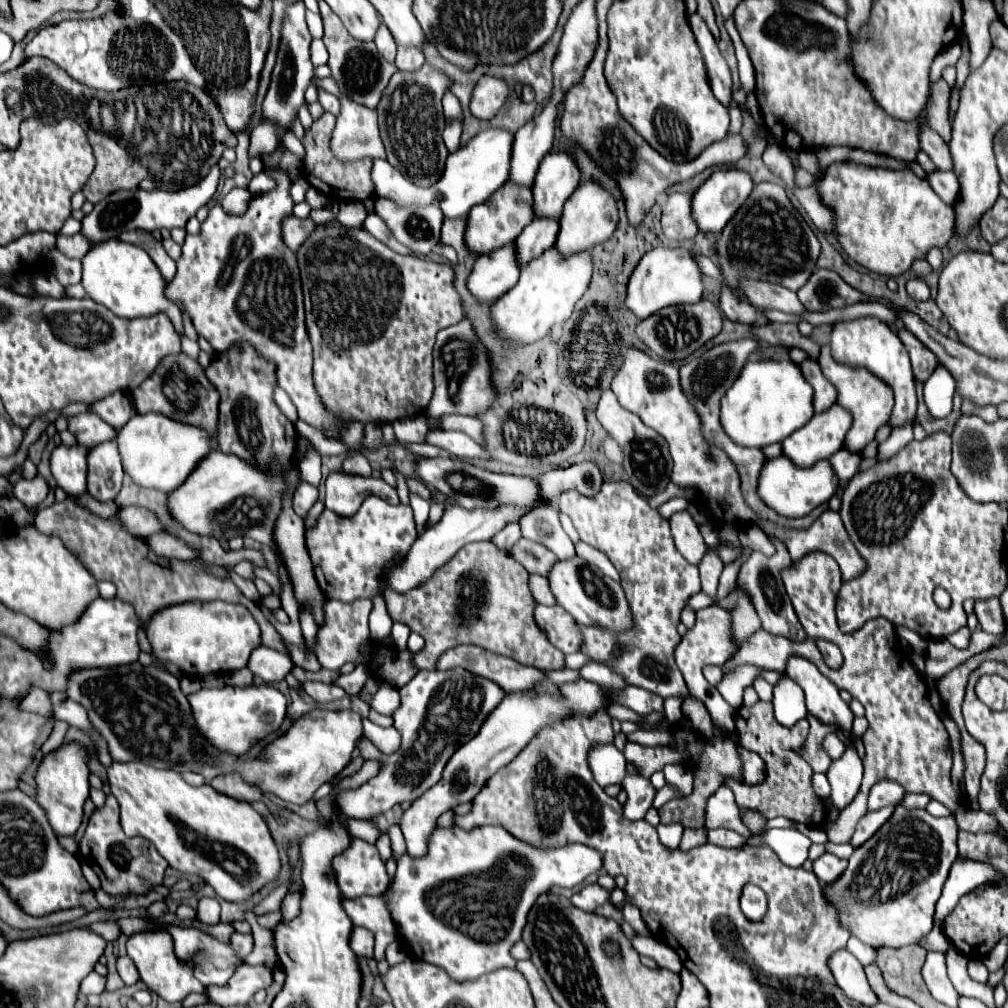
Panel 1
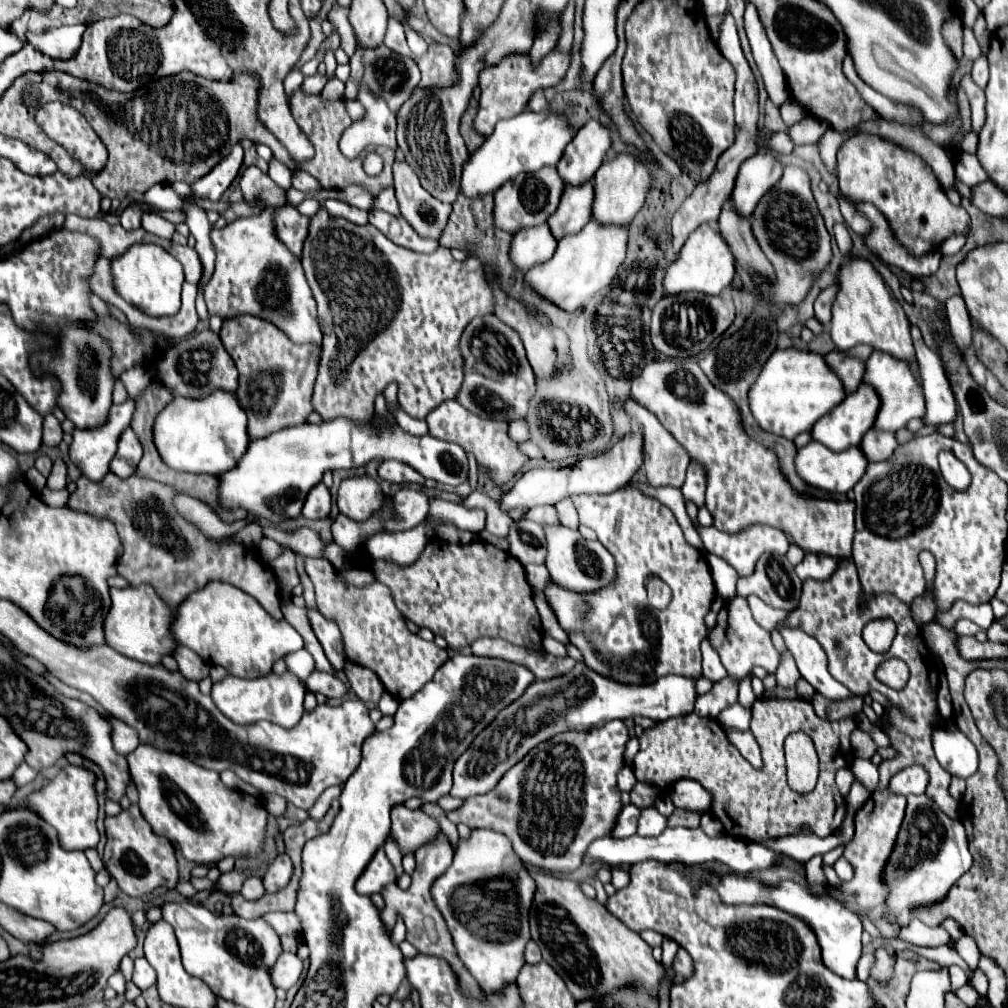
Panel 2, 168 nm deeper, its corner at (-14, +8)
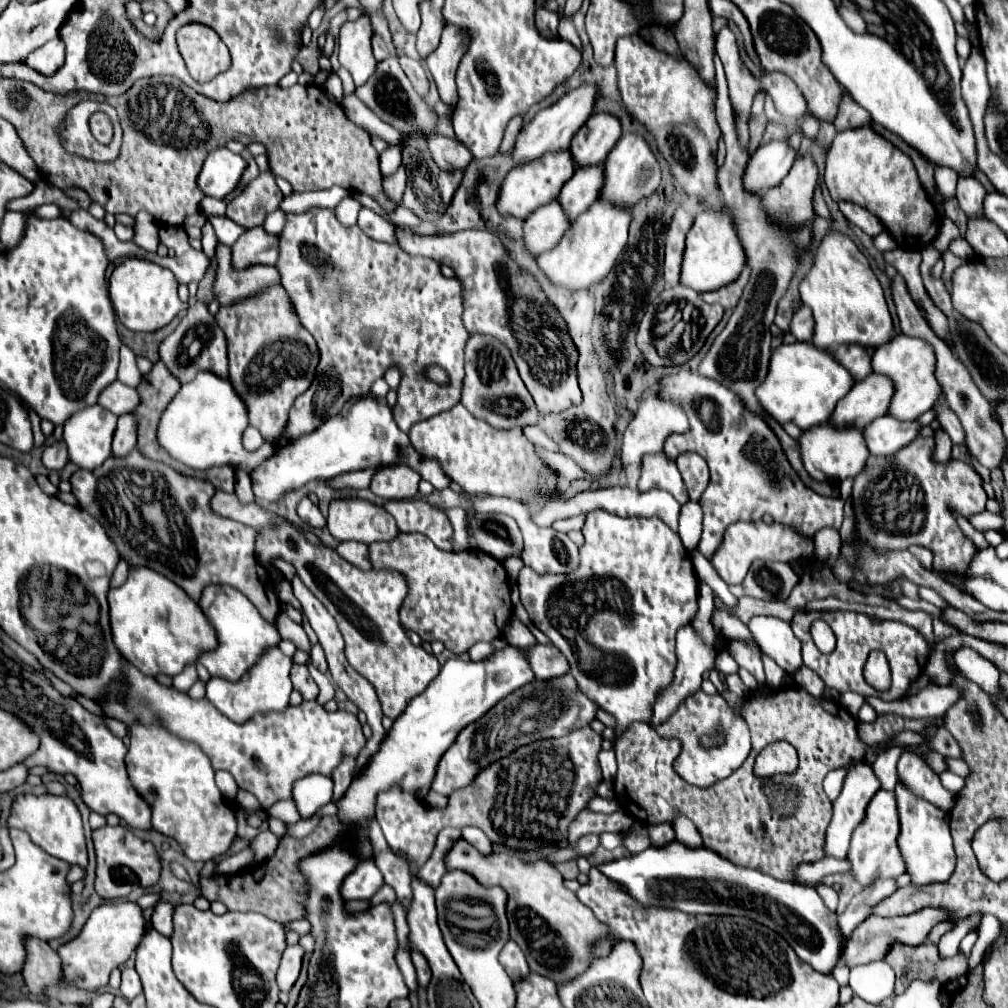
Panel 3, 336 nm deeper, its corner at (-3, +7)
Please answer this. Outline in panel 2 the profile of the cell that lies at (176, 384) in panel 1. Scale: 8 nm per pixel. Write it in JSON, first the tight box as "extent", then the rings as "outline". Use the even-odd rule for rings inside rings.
{"extent":[156,327,238,399],"outline":[[[206,327],[204,331],[178,341],[174,347],[160,355],[156,363],[156,381],[170,389],[174,397],[202,399],[214,393],[214,389],[234,393],[238,387],[238,371],[232,357],[224,351],[220,337]]]}

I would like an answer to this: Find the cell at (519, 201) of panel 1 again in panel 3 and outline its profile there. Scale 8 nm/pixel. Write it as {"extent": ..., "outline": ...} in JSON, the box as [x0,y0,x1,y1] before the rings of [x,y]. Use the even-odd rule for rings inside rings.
{"extent":[497,150,575,218],"outline":[[[561,150],[559,154],[543,154],[543,158],[531,160],[517,170],[509,172],[505,182],[501,184],[499,192],[499,202],[497,208],[501,214],[517,216],[517,218],[527,218],[531,212],[535,212],[539,206],[551,202],[555,196],[559,196],[559,190],[563,184],[571,178],[575,172],[575,162],[571,162],[571,152]]]}

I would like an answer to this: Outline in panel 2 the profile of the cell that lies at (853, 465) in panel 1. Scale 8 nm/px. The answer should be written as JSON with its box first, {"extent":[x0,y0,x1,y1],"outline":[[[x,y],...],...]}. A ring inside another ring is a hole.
{"extent":[860,429,896,463],"outline":[[[870,429],[864,437],[862,437],[862,443],[860,443],[860,449],[864,453],[864,457],[874,463],[874,461],[886,461],[894,449],[896,449],[896,437],[894,433],[884,433],[884,431],[876,431],[876,429]]]}

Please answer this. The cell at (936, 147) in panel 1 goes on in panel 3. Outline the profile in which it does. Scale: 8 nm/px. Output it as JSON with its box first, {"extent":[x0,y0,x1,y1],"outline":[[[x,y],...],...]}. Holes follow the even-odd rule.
{"extent":[957,178,985,218],"outline":[[[959,178],[957,202],[969,218],[983,218],[983,198],[985,188],[975,178]]]}

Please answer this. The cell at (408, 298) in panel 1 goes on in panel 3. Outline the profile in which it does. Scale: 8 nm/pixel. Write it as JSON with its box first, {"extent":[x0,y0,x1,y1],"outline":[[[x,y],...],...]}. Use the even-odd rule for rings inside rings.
{"extent":[275,208,469,446],"outline":[[[309,208],[303,214],[287,214],[285,228],[279,234],[279,262],[275,268],[279,268],[281,286],[291,296],[301,324],[313,334],[321,352],[317,376],[311,388],[295,400],[279,446],[283,446],[287,438],[309,434],[315,426],[339,414],[349,398],[369,394],[371,384],[383,378],[391,364],[399,364],[403,370],[401,402],[395,404],[395,422],[403,432],[409,432],[413,424],[441,414],[459,402],[465,374],[463,350],[469,334],[461,320],[461,284],[455,278],[443,278],[437,262],[421,256],[411,258],[399,246],[375,242],[365,236],[359,226],[341,226],[331,208]],[[431,364],[447,370],[451,378],[449,386],[437,386],[423,376],[423,370]]]}

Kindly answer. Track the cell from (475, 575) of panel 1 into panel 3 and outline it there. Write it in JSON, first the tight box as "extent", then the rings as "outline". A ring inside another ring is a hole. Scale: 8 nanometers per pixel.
{"extent":[371,532,513,654],"outline":[[[399,532],[391,542],[375,542],[371,548],[371,562],[375,570],[381,568],[395,568],[405,574],[409,584],[409,594],[401,606],[401,622],[405,628],[417,632],[425,642],[443,642],[447,650],[453,654],[465,654],[475,642],[491,642],[499,638],[505,624],[513,614],[511,598],[509,598],[509,584],[507,584],[507,570],[501,562],[483,554],[481,550],[467,550],[461,554],[443,552],[439,550],[427,536],[423,534],[403,534]]]}

